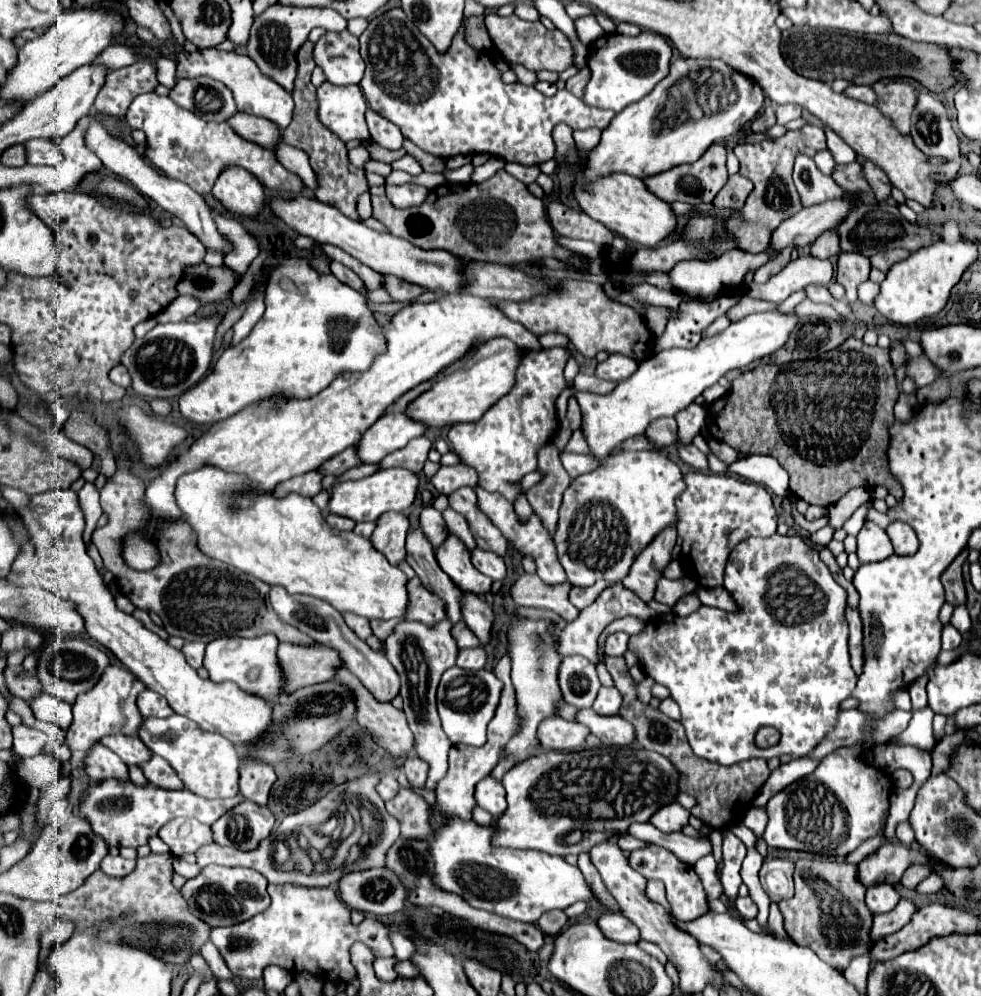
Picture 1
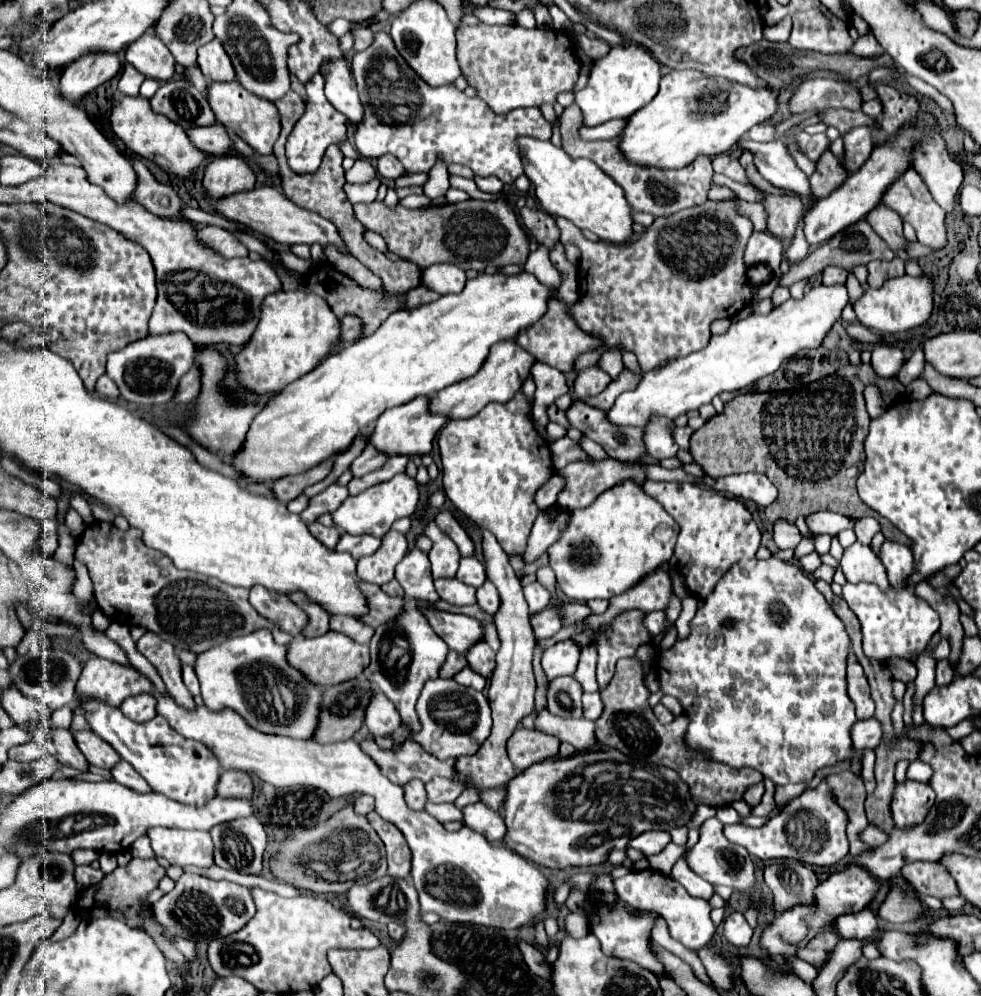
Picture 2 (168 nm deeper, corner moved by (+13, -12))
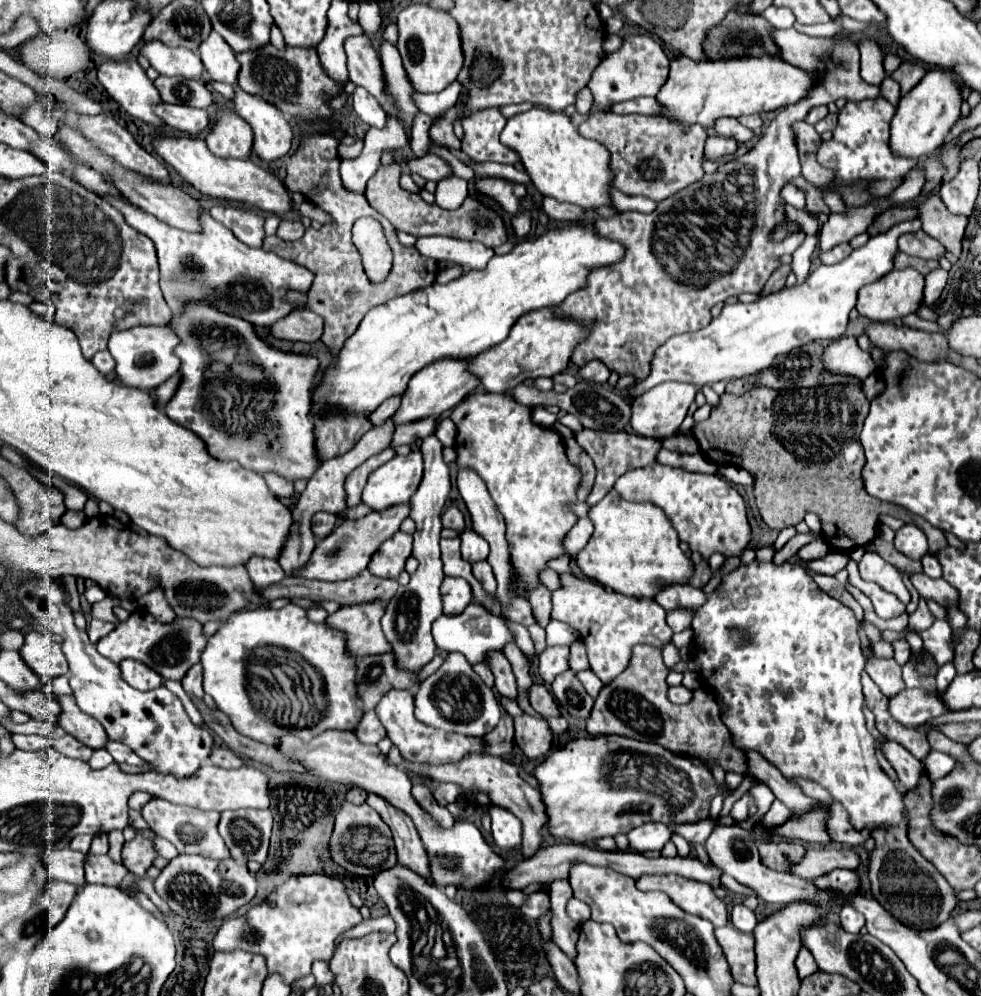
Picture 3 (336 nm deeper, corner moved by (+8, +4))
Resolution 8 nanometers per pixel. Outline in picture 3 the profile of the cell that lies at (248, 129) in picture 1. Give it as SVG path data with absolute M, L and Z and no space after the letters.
M159 104L155 112L163 122L175 130L183 130L191 136L201 136L209 128L209 112L191 108L191 106L173 106L173 104Z

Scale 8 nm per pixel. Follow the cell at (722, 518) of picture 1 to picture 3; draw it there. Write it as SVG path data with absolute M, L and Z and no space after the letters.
M659 462L631 470L615 482L615 490L627 500L649 500L665 510L679 538L705 560L719 552L725 558L741 556L751 542L751 524L741 494L717 474L695 474Z

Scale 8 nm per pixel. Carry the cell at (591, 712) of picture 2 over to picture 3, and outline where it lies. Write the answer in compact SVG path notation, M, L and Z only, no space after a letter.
M591 670L577 672L577 676L579 676L581 684L585 686L587 694L589 694L589 696L593 696L593 698L597 698L597 694L599 694L599 692L601 692L601 688L603 688L603 682L601 682L601 680L591 672Z

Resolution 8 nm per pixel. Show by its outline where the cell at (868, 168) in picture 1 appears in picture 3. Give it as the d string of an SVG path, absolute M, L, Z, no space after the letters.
M923 230L903 234L899 238L899 250L911 256L929 258L929 260L937 260L939 256L945 254L945 248L937 240L933 240L929 234L925 234Z

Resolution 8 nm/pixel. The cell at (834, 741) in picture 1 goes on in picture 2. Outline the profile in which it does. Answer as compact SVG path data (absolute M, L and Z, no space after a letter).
M876 718L870 720L860 720L852 728L852 742L856 750L862 748L876 748L882 740L882 724Z

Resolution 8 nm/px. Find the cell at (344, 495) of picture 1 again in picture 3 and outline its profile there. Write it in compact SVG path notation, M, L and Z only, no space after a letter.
M421 452L395 456L393 460L371 472L361 500L375 512L405 504L409 496L417 490L421 476L423 476Z

